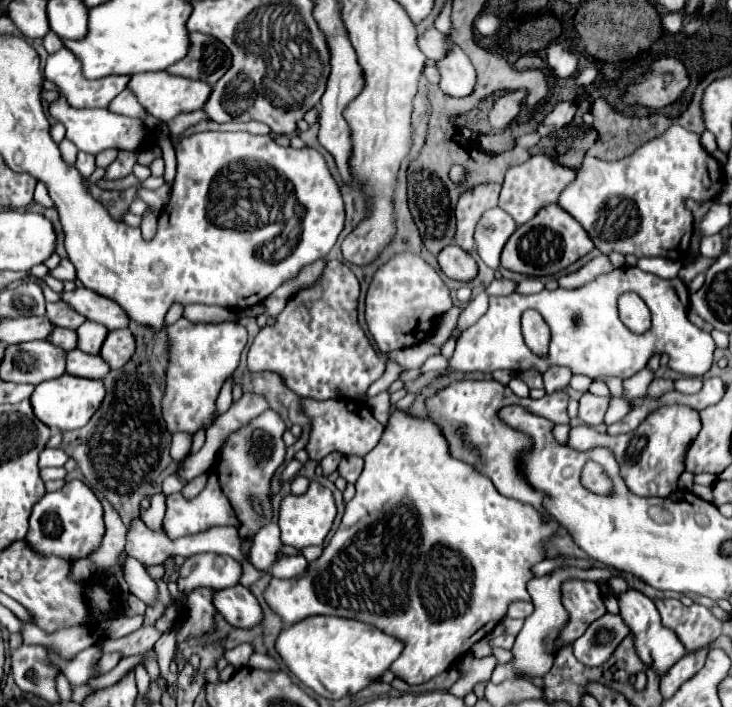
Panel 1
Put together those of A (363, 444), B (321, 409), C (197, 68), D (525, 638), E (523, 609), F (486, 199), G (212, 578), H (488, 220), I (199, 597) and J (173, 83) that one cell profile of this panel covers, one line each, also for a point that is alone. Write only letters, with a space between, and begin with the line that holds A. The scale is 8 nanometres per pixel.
A B
C
D
E
F
G
H
I
J

